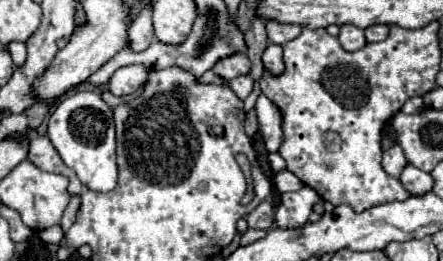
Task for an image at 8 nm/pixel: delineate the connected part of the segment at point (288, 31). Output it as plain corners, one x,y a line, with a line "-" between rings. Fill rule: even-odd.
267,22
267,36
273,44
285,44
301,34
301,26
297,24
279,24
279,22

